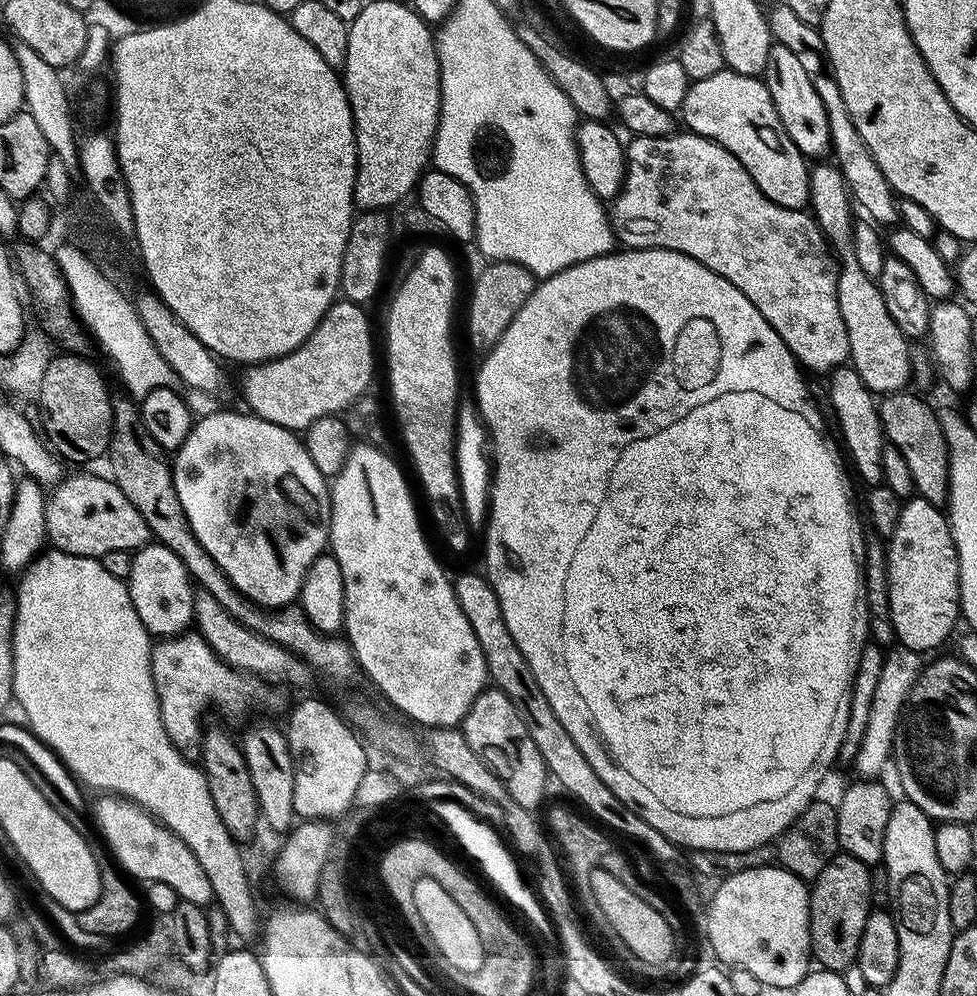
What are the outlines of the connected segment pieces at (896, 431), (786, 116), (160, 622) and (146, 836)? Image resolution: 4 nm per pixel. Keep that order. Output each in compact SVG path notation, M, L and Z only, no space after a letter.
M912 390L889 392L879 401L880 421L884 427L884 439L891 447L898 449L914 478L915 495L926 498L931 504L941 506L948 503L948 443L937 416L937 409L931 408Z
M773 43L768 51L768 61L762 79L770 90L770 98L778 110L778 118L786 134L790 134L790 142L798 146L805 158L820 156L823 152L825 155L830 148L826 110L818 98L818 90L814 90L814 82L810 82L810 74L806 74L806 66L802 66L800 54L784 44Z
M155 542L137 548L131 553L126 583L130 602L134 602L134 610L138 618L142 618L142 626L146 626L149 636L171 638L189 631L194 616L194 581L189 576L186 566L182 566L182 558L178 558L174 550Z
M104 794L99 798L95 827L119 867L129 877L137 876L143 882L166 882L179 899L191 904L208 906L213 903L210 881L184 841L136 802L113 794Z

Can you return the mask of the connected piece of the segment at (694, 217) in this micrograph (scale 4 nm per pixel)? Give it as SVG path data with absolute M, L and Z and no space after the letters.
M695 134L680 135L637 136L630 140L631 143L627 143L625 177L621 183L619 194L611 201L608 210L609 224L612 226L615 239L619 243L621 241L623 243L621 245L630 250L656 248L686 254L690 258L694 258L694 262L702 262L702 266L706 266L710 270L714 270L714 274L726 278L726 282L730 282L730 286L738 286L738 290L742 290L742 294L746 294L746 298L750 298L750 302L754 302L758 314L762 314L762 318L766 318L766 322L770 322L770 326L782 338L782 342L786 342L786 346L796 357L796 363L800 365L801 369L807 370L809 373L812 371L831 374L835 368L845 367L850 360L850 338L846 334L846 322L842 322L842 310L838 310L838 282L836 281L838 261L828 241L824 239L824 233L821 232L820 225L816 223L816 217L798 208L787 208L770 202L770 198L766 198L766 194L762 194L762 190L758 190L758 186L754 182L754 178L750 178L746 166L742 166L742 162L738 162L738 158L734 158L734 154L730 154L730 150L726 150L715 140L708 140L705 136Z

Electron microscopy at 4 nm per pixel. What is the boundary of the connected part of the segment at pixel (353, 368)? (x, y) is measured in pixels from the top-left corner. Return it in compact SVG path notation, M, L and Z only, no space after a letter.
M347 298L337 299L331 306L326 310L326 314L318 322L318 326L311 334L308 335L303 342L293 352L288 352L285 356L278 357L277 360L265 360L262 364L254 364L243 369L244 377L240 380L240 392L244 395L244 400L247 411L254 416L260 416L266 422L274 422L278 426L290 429L291 432L300 434L303 433L304 429L315 422L318 418L323 416L335 416L343 413L345 408L351 406L356 399L360 396L365 395L369 391L368 383L372 380L372 328L368 325L368 316L363 312L359 303L353 302Z

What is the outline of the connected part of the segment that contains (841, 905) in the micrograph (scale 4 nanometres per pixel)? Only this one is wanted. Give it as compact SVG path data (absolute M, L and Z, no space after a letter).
M837 854L818 874L816 880L811 881L808 894L808 939L810 952L821 969L829 972L843 973L851 964L856 963L858 942L862 942L862 926L866 926L868 913L873 911L869 872L869 865L858 862L858 858Z

